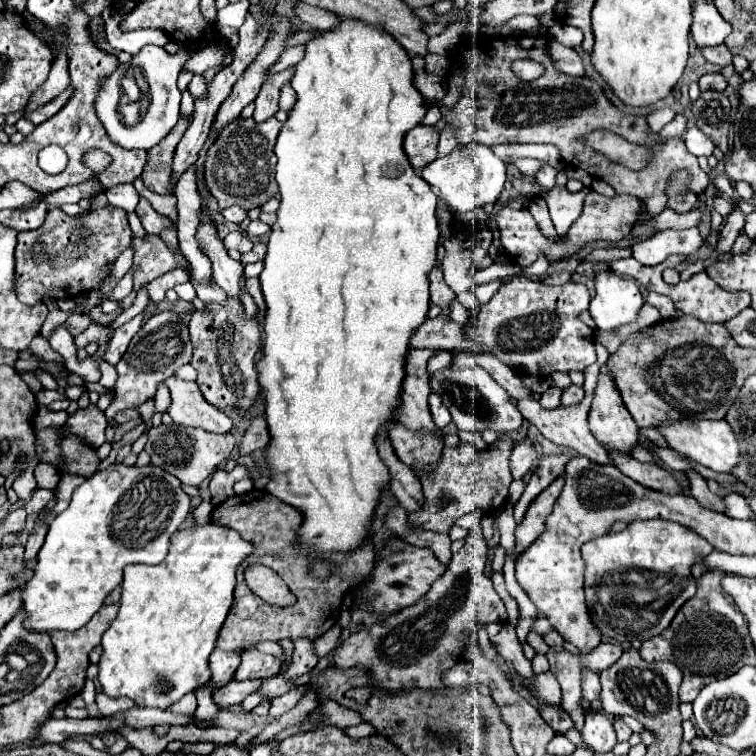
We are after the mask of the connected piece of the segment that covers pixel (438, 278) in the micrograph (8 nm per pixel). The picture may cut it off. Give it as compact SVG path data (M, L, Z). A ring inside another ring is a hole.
M438 267L430 273L430 301L442 309L442 317L450 319L450 303L456 299L454 291L444 283Z

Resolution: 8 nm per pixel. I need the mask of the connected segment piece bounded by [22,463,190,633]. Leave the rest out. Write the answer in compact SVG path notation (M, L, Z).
M116 463L110 469L98 471L88 477L76 491L70 507L57 515L49 525L46 540L40 553L34 577L24 585L22 607L28 613L24 625L34 631L76 631L86 625L100 609L106 595L120 585L122 571L128 563L156 565L166 559L170 549L170 537L178 531L184 519L190 515L190 497L184 493L182 483L168 475L162 467L128 467Z

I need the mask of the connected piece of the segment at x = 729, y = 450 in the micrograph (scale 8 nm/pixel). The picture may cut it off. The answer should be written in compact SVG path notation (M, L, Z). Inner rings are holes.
M684 419L678 423L668 423L666 427L662 425L658 429L666 437L670 447L674 447L676 451L694 459L696 463L710 467L716 473L730 473L740 461L738 437L732 431L732 427L728 427L728 423L724 419L722 421L690 421L690 419Z

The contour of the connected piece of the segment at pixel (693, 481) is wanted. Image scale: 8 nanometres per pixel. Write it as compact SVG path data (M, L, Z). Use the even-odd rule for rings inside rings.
M684 471L688 483L690 483L690 495L704 507L712 509L712 511L724 511L724 503L722 497L710 493L710 489L706 487L706 479L700 477L696 471Z

